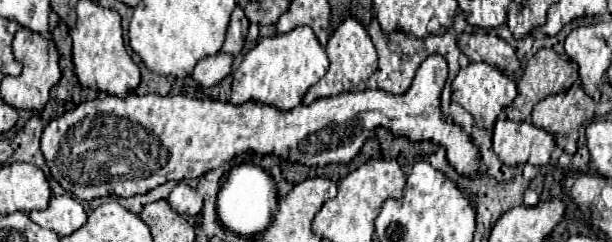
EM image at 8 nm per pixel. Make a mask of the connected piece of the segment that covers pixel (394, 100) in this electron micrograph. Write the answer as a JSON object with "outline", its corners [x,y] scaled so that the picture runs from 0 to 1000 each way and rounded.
{"outline":[[[708,219],[701,227],[672,343],[672,368],[662,393],[639,393],[629,376],[564,376],[547,401],[525,401],[505,434],[485,434],[482,450],[459,459],[446,434],[430,434],[420,417],[404,417],[397,434],[348,417],[348,409],[309,409],[302,393],[221,393],[211,384],[204,409],[188,393],[158,401],[152,417],[139,417],[129,442],[103,467],[90,500],[77,508],[67,558],[67,624],[83,690],[83,723],[96,748],[106,789],[119,798],[129,822],[155,822],[172,806],[217,814],[227,798],[240,798],[273,748],[299,748],[312,731],[328,731],[338,707],[358,690],[361,674],[381,657],[391,632],[430,632],[453,640],[469,665],[528,690],[534,674],[570,674],[593,591],[613,558],[616,525],[629,525],[645,558],[662,558],[672,583],[711,583],[727,599],[734,674],[757,723],[779,723],[783,707],[783,624],[766,583],[763,550],[743,517],[727,500],[717,434],[717,393],[730,326],[730,252]]]}

